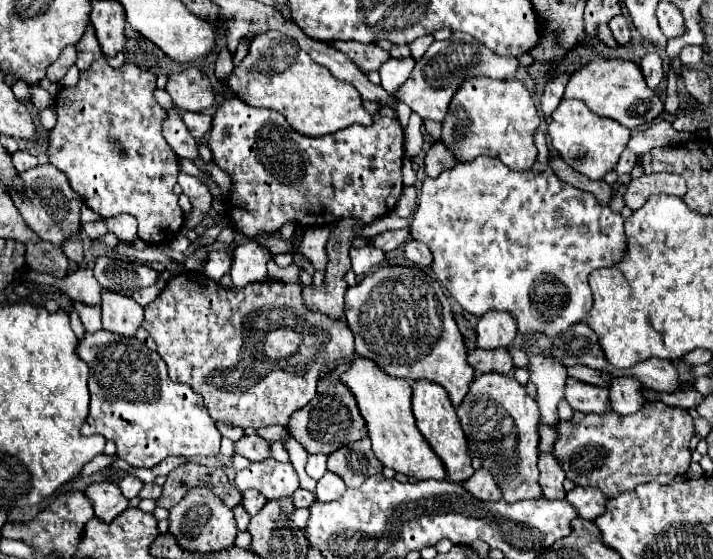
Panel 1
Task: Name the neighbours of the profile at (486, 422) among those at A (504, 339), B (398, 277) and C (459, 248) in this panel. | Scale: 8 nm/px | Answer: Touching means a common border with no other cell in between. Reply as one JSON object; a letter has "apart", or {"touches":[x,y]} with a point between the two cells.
{"A":"apart","B":{"touches":[467,392]},"C":{"touches":[538,448]}}

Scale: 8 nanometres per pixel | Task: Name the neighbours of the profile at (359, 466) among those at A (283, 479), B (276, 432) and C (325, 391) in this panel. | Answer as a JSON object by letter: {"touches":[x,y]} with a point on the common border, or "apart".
{"A":"apart","B":"apart","C":{"touches":[347,444]}}

